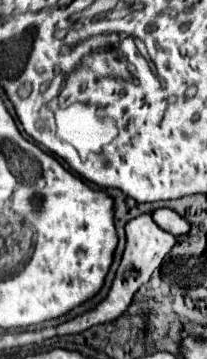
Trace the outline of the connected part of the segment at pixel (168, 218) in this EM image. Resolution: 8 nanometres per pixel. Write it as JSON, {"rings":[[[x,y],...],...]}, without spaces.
{"rings":[[[170,208],[154,210],[152,218],[156,224],[160,224],[160,228],[164,228],[166,232],[170,232],[174,236],[182,236],[184,232],[188,232],[188,220],[184,220],[184,216],[180,216],[178,212],[174,212]]]}

